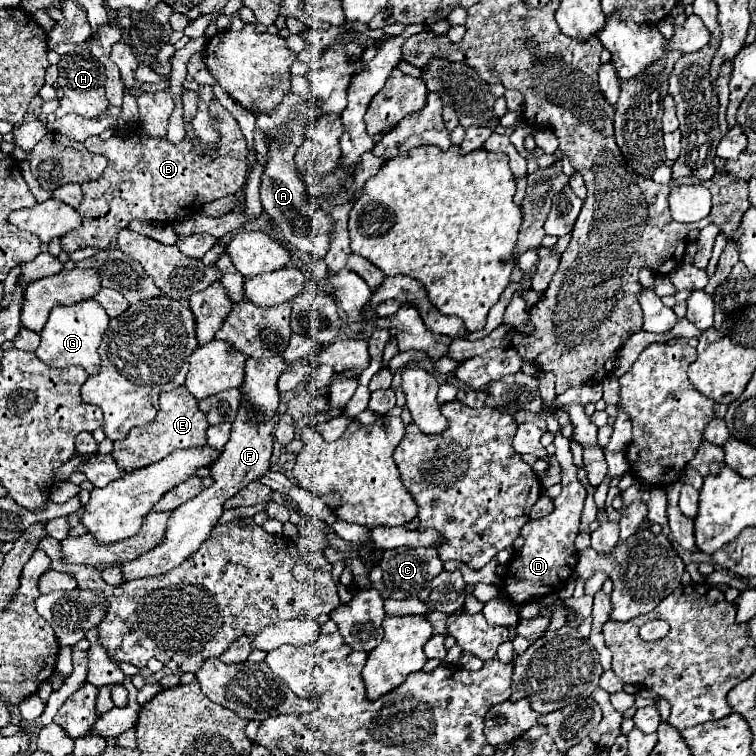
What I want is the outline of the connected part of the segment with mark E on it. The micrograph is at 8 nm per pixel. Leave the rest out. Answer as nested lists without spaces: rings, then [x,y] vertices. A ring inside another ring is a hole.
[[[176,387],[168,393],[160,395],[160,411],[154,421],[130,429],[126,439],[114,441],[112,457],[118,461],[122,471],[146,467],[164,459],[174,449],[188,449],[188,447],[204,447],[206,445],[206,429],[208,421],[198,409],[198,399],[186,391],[186,387]]]

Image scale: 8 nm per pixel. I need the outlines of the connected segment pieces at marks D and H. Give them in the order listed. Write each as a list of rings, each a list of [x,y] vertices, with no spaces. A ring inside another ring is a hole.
[[[548,411],[538,413],[538,417],[546,423],[546,429],[554,433],[554,457],[558,459],[562,467],[562,493],[554,499],[554,511],[538,521],[528,521],[522,527],[522,537],[526,539],[524,547],[516,551],[514,559],[506,567],[506,595],[508,597],[520,597],[520,603],[528,603],[534,597],[544,597],[548,593],[558,591],[566,579],[570,579],[572,569],[578,563],[578,551],[574,547],[574,539],[580,533],[580,513],[584,509],[586,501],[586,489],[580,485],[576,477],[576,467],[572,463],[572,451],[570,451],[570,439],[562,437],[560,427],[556,423],[556,417]]]
[[[76,49],[74,53],[62,55],[58,63],[58,87],[62,89],[64,97],[60,101],[60,107],[56,109],[56,117],[66,115],[66,113],[76,113],[82,117],[98,117],[98,113],[106,111],[108,99],[104,95],[104,83],[106,83],[106,73],[104,65],[96,61],[88,49]]]

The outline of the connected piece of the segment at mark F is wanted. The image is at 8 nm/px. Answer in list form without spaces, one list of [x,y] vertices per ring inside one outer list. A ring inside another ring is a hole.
[[[242,399],[242,409],[238,409],[238,415],[232,423],[230,441],[226,443],[226,447],[224,447],[220,459],[214,463],[214,467],[210,467],[212,485],[208,489],[202,489],[188,503],[184,503],[172,511],[172,517],[168,521],[168,529],[166,529],[166,537],[158,547],[140,555],[134,561],[122,563],[124,579],[138,579],[138,577],[152,577],[152,575],[168,573],[170,569],[178,567],[178,563],[188,559],[194,551],[198,551],[198,547],[206,541],[206,537],[214,529],[218,517],[222,515],[224,501],[230,499],[232,495],[236,495],[240,489],[244,489],[250,481],[266,475],[266,471],[270,469],[272,431],[274,431],[274,419],[270,419],[270,423],[254,423],[254,419],[250,419],[250,411],[246,411],[246,399]]]

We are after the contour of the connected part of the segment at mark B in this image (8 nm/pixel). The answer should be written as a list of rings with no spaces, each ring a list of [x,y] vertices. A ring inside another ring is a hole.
[[[216,99],[210,103],[210,115],[218,119],[220,135],[214,159],[194,155],[190,135],[184,135],[180,143],[170,143],[166,137],[154,139],[152,135],[146,135],[142,127],[130,127],[126,133],[114,133],[106,141],[100,137],[86,139],[86,149],[104,155],[108,159],[108,167],[96,181],[82,183],[84,199],[76,209],[82,215],[82,225],[62,237],[62,249],[66,253],[74,253],[84,247],[108,249],[116,245],[118,231],[124,229],[132,219],[174,223],[198,213],[202,205],[242,189],[248,173],[246,139],[236,119]]]

